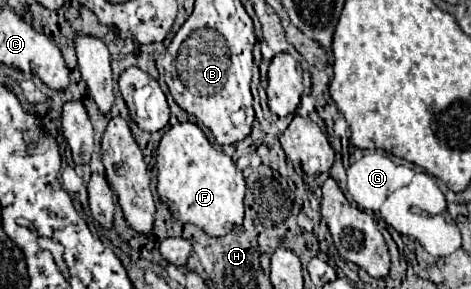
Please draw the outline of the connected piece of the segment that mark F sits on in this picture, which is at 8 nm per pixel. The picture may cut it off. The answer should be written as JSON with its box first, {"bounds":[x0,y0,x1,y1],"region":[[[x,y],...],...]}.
{"bounds":[156,123,246,237],"region":[[[178,123],[162,135],[156,167],[158,195],[178,221],[192,223],[210,237],[222,237],[242,225],[246,193],[244,177],[224,151],[216,151],[210,145],[196,123]]]}

